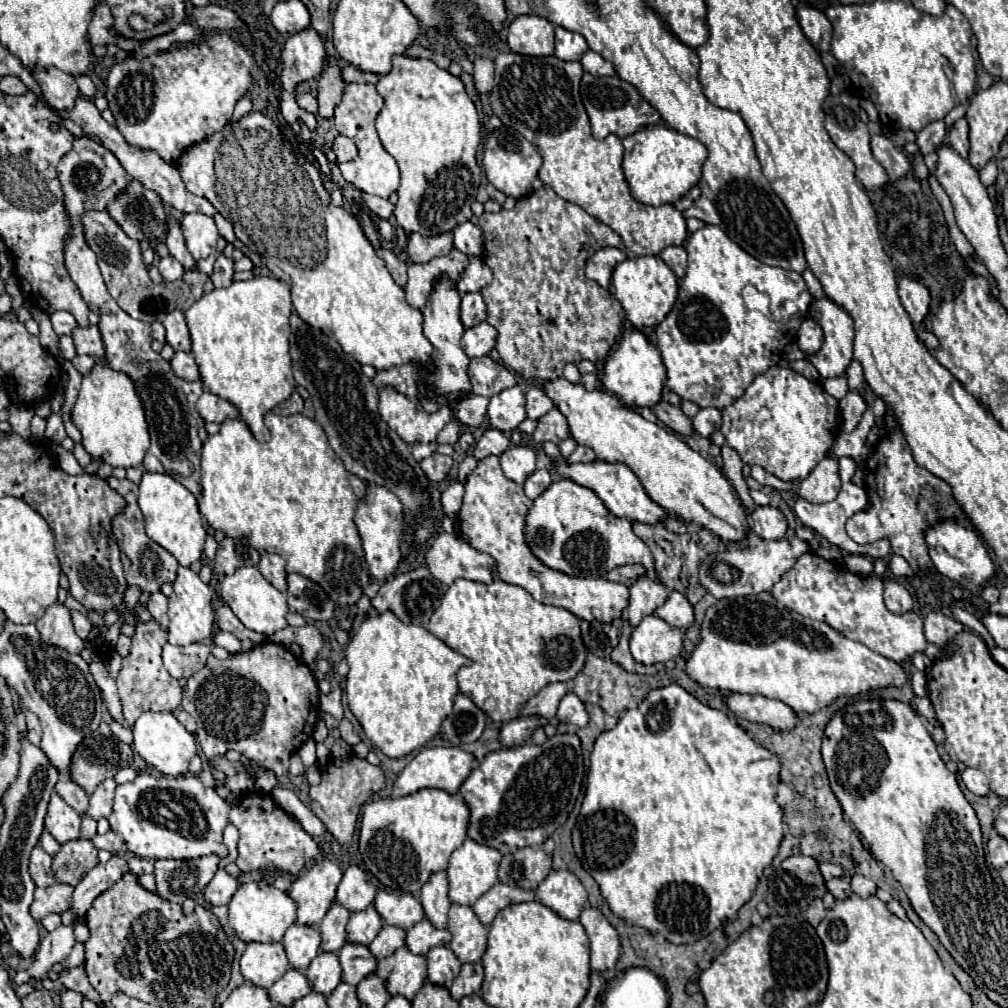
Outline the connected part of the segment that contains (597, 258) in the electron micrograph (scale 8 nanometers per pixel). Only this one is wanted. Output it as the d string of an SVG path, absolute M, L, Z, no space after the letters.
M614 247L600 249L588 259L586 277L596 281L604 289L610 289L610 271L614 271L614 263L622 263L622 259L628 259L628 255L620 249Z

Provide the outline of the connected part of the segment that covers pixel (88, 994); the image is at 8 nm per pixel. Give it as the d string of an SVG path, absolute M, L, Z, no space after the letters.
M84 967L66 969L66 971L60 975L60 981L62 981L68 989L78 991L78 993L82 993L86 999L90 999L90 1001L98 1003L98 993L96 993L96 989L90 985L90 981L88 981L88 977L86 977Z

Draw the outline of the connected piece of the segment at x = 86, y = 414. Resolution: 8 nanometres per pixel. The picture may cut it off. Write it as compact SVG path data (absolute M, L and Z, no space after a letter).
M98 359L82 377L82 387L72 409L72 421L82 433L82 445L90 455L102 457L102 461L112 467L124 469L136 467L144 461L150 447L150 435L142 401L138 399L138 391L134 391L130 377L122 375L122 371L110 371L104 359Z

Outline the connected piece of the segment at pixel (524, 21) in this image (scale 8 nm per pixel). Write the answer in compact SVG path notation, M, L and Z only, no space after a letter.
M518 15L508 29L508 45L514 53L520 55L552 55L554 25L538 15Z

